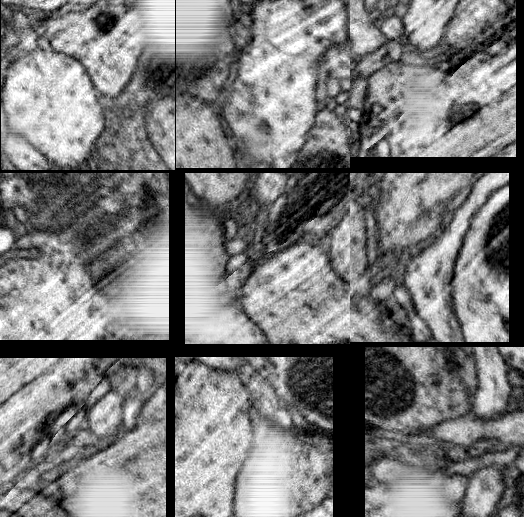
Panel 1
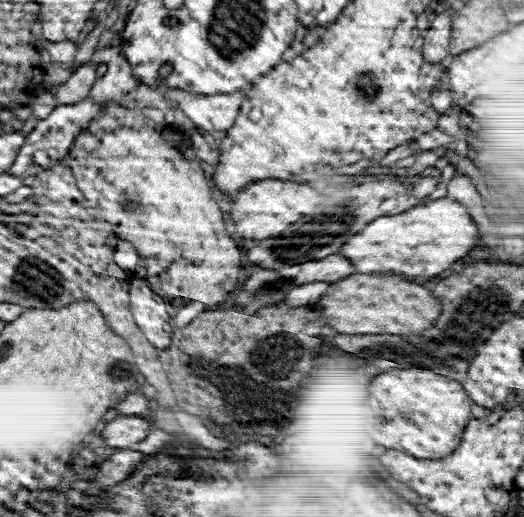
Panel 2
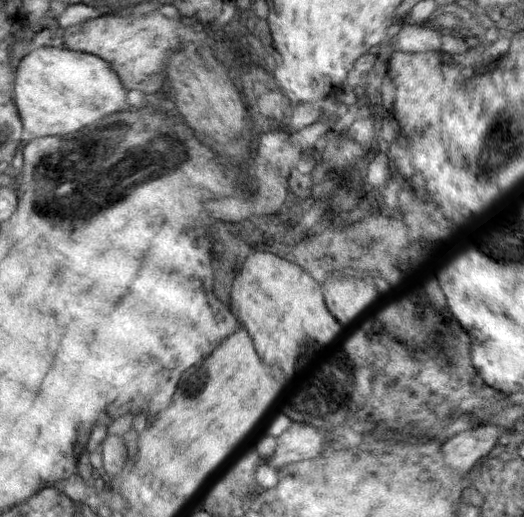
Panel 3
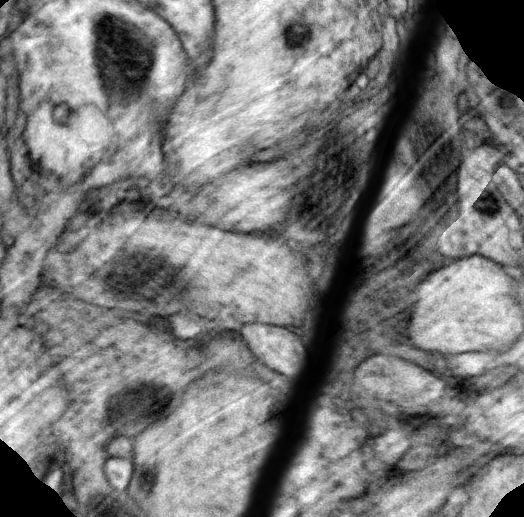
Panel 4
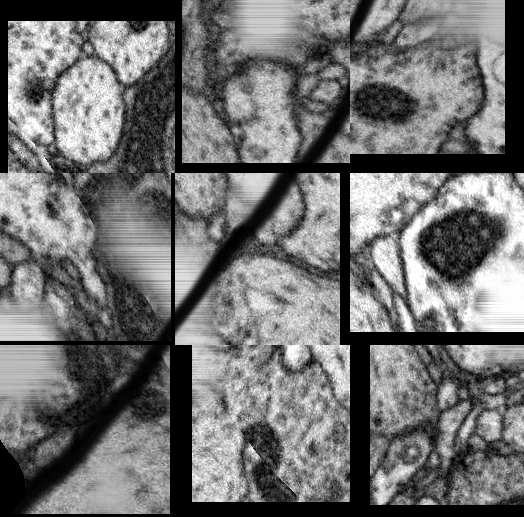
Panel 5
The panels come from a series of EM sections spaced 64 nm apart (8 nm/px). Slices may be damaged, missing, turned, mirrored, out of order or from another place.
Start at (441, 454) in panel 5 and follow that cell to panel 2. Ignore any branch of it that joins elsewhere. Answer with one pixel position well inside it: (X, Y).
(77, 88)

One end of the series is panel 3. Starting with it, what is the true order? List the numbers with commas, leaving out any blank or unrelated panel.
3, 1, 4, 2, 5

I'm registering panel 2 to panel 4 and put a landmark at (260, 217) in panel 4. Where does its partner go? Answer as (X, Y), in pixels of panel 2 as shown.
(256, 225)

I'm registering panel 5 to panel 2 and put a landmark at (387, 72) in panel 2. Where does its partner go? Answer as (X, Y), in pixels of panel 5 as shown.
(399, 81)

